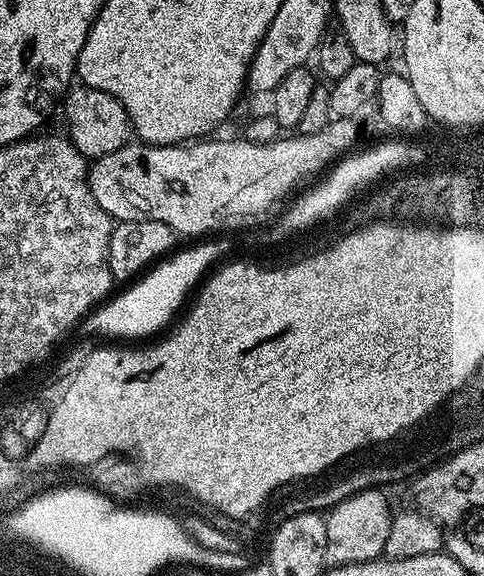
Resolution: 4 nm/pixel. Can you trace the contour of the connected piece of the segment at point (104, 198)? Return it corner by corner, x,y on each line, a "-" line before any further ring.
334,117
331,118
328,125
324,125
324,129
320,129
320,133
312,133
311,135
294,133
291,134
294,135
291,139
279,137
273,139
270,143
253,143
244,137
238,137
238,139
214,139
215,137
210,137
205,141
191,142
189,146
175,145
172,147
156,147
152,143
131,141
127,143
126,146
116,149
116,153
108,153
104,157
93,160
93,162
89,164
88,170
90,172
92,197
96,197
96,205
100,205
100,209
104,209
104,213
108,213
110,218
118,223
131,223
132,221
164,221
164,225
168,225
174,231
175,236
178,237
182,237
182,235
204,235
200,237
210,237
215,234
213,231
238,231
241,227
246,227
245,229
254,229
263,222
261,219
264,218
269,211
275,210
274,212
277,212
279,208
302,187
300,186
301,183
307,182
306,184
309,184
311,180
314,179
312,178
313,175
316,175
315,177
321,176
327,168
337,163
344,155
355,150
356,145
354,145
354,142
358,139
358,127
356,124
357,122
355,122
354,119
340,119

